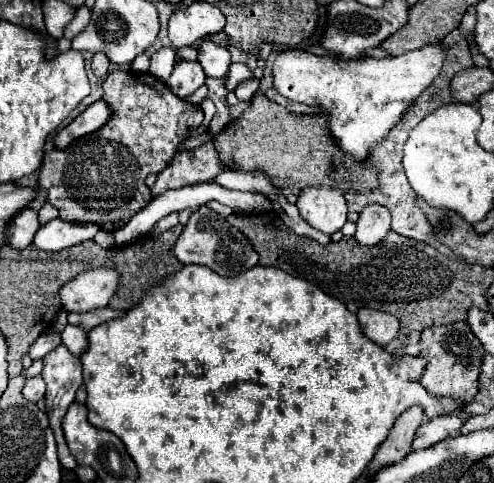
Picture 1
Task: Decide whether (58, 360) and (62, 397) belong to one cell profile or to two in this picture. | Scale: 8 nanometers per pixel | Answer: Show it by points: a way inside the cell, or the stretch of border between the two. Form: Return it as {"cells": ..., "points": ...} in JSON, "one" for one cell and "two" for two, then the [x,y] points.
{"cells":"one","points":[[68,362],[68,396]]}

